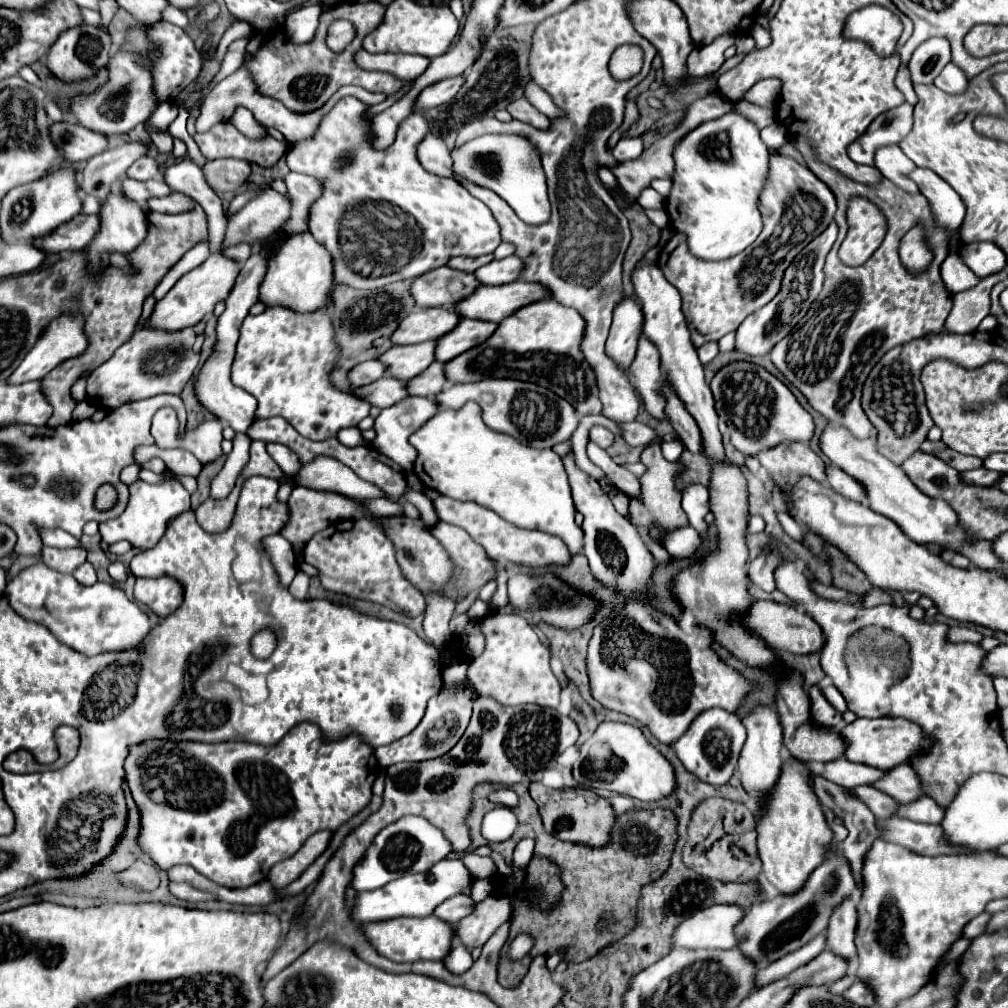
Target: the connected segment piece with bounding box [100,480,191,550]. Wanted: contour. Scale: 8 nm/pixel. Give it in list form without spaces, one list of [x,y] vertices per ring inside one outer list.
[[[166,480],[156,486],[136,482],[130,486],[130,500],[128,500],[126,510],[116,520],[108,520],[108,522],[100,524],[100,536],[106,544],[128,540],[134,548],[148,550],[160,542],[170,520],[190,509],[191,496],[178,481]]]

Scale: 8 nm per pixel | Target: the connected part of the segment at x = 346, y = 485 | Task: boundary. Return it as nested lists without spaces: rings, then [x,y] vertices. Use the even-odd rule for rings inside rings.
[[[316,456],[312,462],[302,466],[302,470],[294,476],[294,482],[310,488],[344,492],[344,496],[362,500],[386,498],[384,490],[380,490],[376,484],[360,480],[348,466],[344,466],[332,456]]]

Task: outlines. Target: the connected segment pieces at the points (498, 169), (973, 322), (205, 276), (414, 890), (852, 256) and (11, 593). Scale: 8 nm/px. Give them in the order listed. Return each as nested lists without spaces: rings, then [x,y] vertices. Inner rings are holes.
[[[480,136],[470,140],[458,150],[452,150],[452,160],[456,168],[456,180],[462,178],[472,180],[478,186],[486,186],[502,196],[506,202],[516,209],[516,214],[526,223],[543,224],[549,221],[551,205],[546,194],[544,172],[538,164],[538,152],[530,148],[520,136]]]
[[[988,278],[978,286],[953,295],[953,307],[946,319],[946,327],[952,332],[974,332],[978,324],[990,314],[988,306]]]
[[[222,252],[218,254],[210,254],[200,266],[196,266],[194,270],[186,272],[172,288],[170,292],[154,306],[152,316],[146,320],[146,324],[152,324],[156,328],[164,328],[164,330],[180,330],[186,326],[196,326],[202,318],[210,316],[214,306],[220,300],[226,300],[236,276],[240,272],[240,264],[228,256],[224,256]]]
[[[448,858],[432,866],[432,870],[428,872],[408,874],[378,890],[358,894],[354,904],[354,918],[364,924],[370,924],[370,922],[382,922],[382,920],[392,920],[400,916],[430,916],[436,904],[442,904],[444,900],[458,896],[462,892],[470,892],[472,884],[474,884],[474,876],[464,866],[462,858]]]
[[[863,197],[851,199],[846,216],[849,228],[839,248],[838,257],[846,265],[860,266],[882,244],[888,222],[882,210]]]
[[[42,562],[22,570],[12,582],[8,582],[4,596],[14,604],[14,610],[20,616],[46,626],[62,644],[84,656],[128,648],[140,650],[144,638],[152,630],[146,612],[132,604],[122,588],[104,582],[82,586],[74,576],[50,570]]]

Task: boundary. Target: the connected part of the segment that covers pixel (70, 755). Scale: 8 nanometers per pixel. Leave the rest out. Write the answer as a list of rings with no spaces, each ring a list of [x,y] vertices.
[[[60,726],[56,730],[56,742],[58,742],[58,750],[60,750],[60,758],[50,764],[50,770],[56,768],[64,768],[68,762],[74,760],[74,756],[78,754],[78,746],[80,746],[80,732],[72,726]]]

